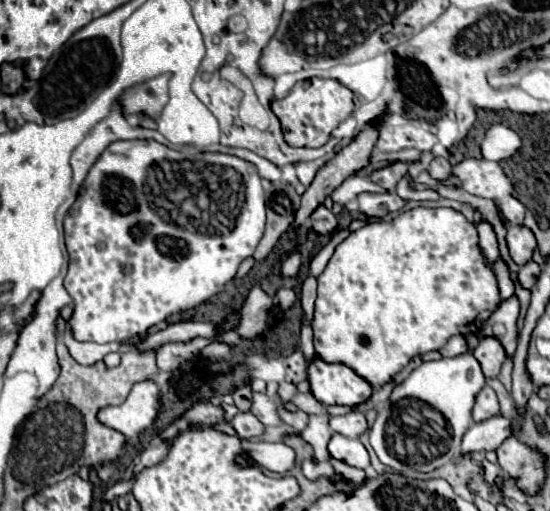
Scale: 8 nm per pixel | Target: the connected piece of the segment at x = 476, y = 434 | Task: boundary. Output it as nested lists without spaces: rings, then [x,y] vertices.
[[[501,415],[497,419],[487,419],[485,423],[473,423],[463,437],[461,455],[469,455],[473,451],[495,451],[509,435],[511,419]]]

